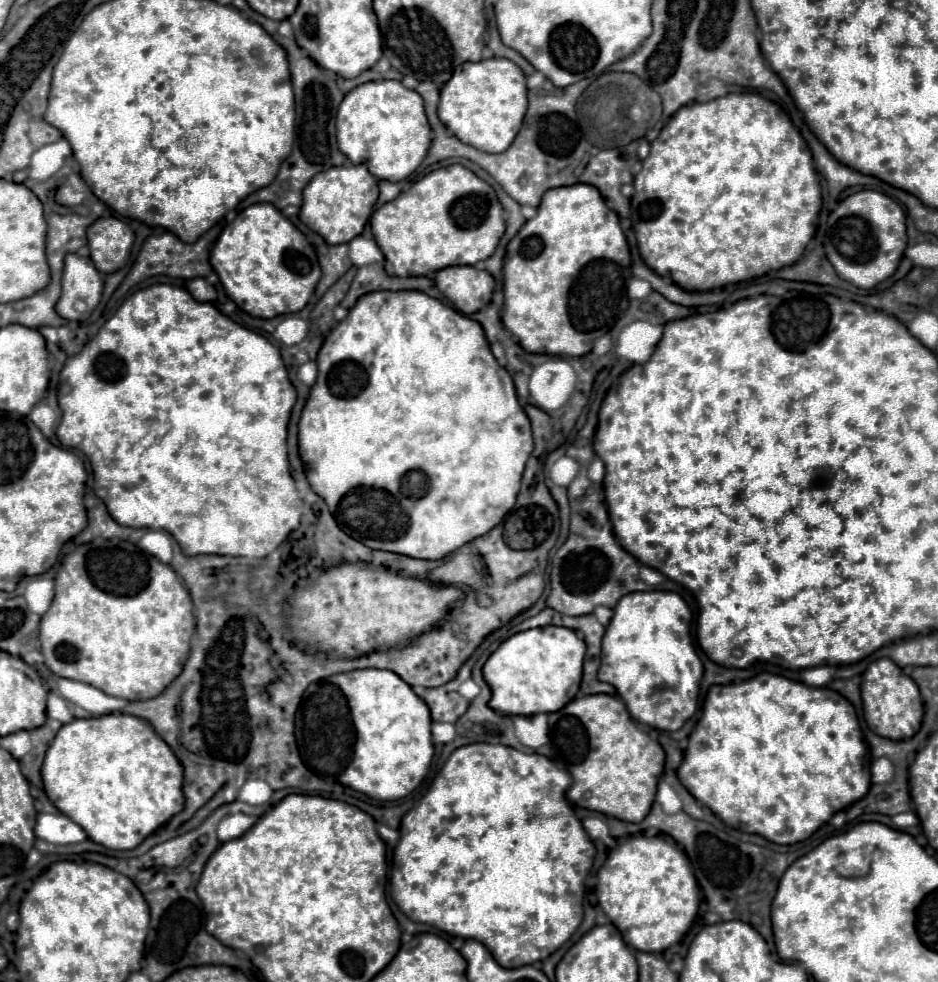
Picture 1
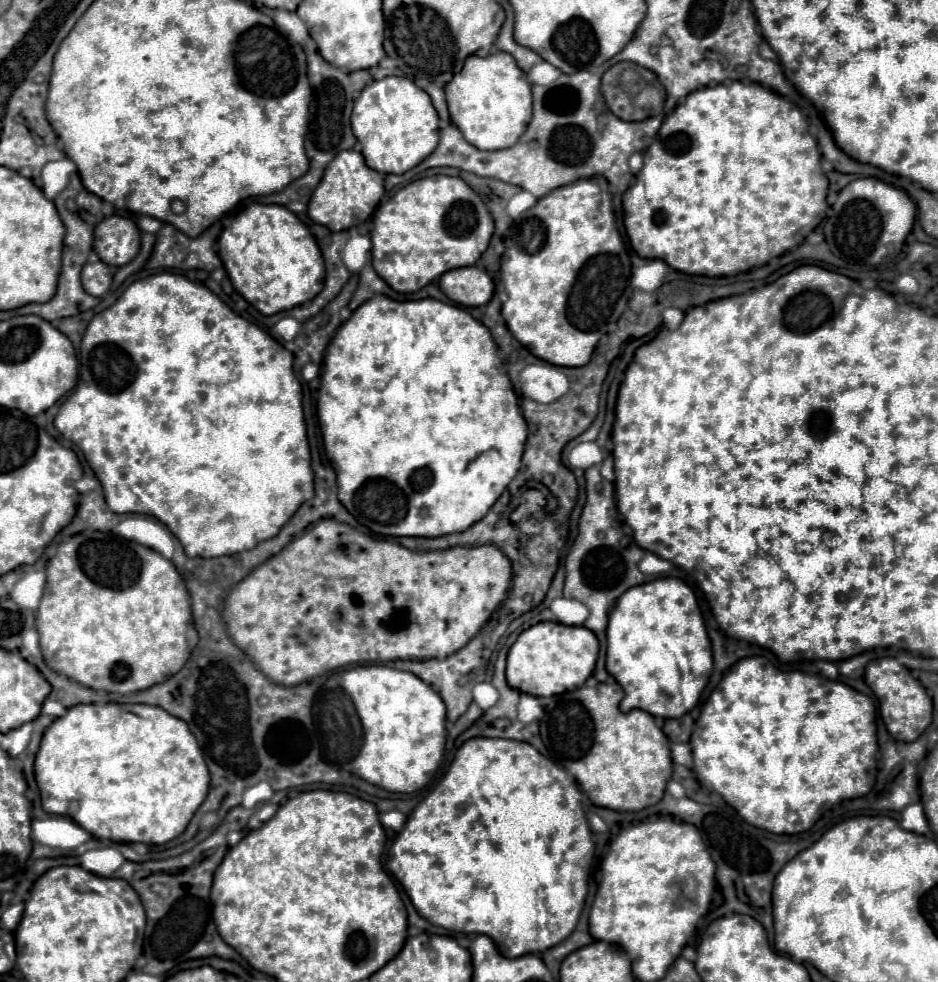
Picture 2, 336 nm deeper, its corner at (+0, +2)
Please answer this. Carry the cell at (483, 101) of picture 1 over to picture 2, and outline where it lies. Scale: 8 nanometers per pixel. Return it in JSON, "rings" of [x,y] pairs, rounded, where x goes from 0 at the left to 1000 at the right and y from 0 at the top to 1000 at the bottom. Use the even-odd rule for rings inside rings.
{"rings":[[[543,54],[498,58],[494,70],[474,87],[474,97],[485,129],[515,154],[549,148],[566,123],[566,85]]]}

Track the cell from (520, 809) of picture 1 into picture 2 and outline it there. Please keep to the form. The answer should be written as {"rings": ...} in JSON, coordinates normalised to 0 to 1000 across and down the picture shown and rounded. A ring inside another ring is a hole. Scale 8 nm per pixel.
{"rings":[[[504,751],[489,761],[489,765],[485,767],[485,773],[483,773],[479,785],[474,787],[472,795],[438,828],[430,848],[425,848],[425,852],[419,858],[410,881],[421,891],[421,895],[430,901],[438,920],[447,928],[447,932],[453,934],[457,940],[474,944],[479,948],[519,952],[530,962],[534,973],[555,975],[555,973],[564,973],[564,970],[579,970],[585,964],[596,962],[600,956],[607,954],[607,950],[611,950],[611,946],[617,938],[624,913],[626,913],[629,885],[634,885],[639,877],[633,867],[634,860],[630,856],[630,844],[628,844],[626,832],[619,824],[617,799],[613,803],[613,793],[598,779],[579,771],[568,759],[558,757],[558,755]]]}

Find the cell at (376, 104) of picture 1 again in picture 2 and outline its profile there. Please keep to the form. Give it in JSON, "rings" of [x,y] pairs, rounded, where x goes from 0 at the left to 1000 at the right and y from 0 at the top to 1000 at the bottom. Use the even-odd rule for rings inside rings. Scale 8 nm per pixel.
{"rings":[[[434,78],[396,82],[378,101],[374,131],[391,168],[404,176],[432,176],[447,168],[468,144],[468,119],[459,99]]]}

